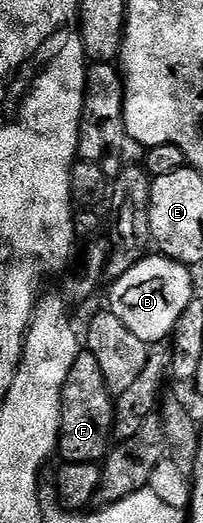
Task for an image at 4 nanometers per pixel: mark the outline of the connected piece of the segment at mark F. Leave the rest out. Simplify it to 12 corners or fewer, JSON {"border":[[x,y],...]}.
{"border":[[80,350],[63,386],[57,455],[99,463],[113,446],[115,399]]}

